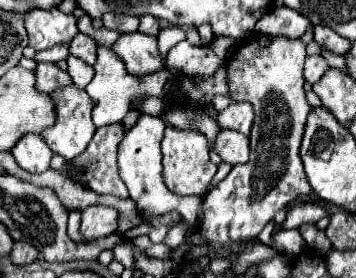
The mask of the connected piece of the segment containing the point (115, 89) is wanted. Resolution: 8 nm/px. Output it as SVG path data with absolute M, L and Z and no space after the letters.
M98 46L98 60L94 64L94 78L88 84L86 92L92 98L92 120L96 126L106 126L106 124L114 124L120 122L126 112L132 106L132 100L138 96L158 96L164 98L168 88L174 84L174 76L170 70L158 70L154 74L146 74L146 76L134 76L124 68L124 62L120 60L120 56L106 46Z

